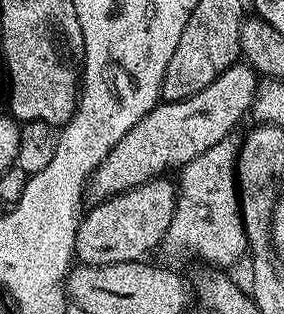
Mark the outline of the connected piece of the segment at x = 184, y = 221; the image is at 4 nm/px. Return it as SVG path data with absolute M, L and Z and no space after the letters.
M226 137L217 141L182 165L177 181L174 216L161 243L162 250L169 255L175 256L187 250L203 258L208 265L225 268L223 266L244 254L247 238L239 210L238 145L232 140Z

